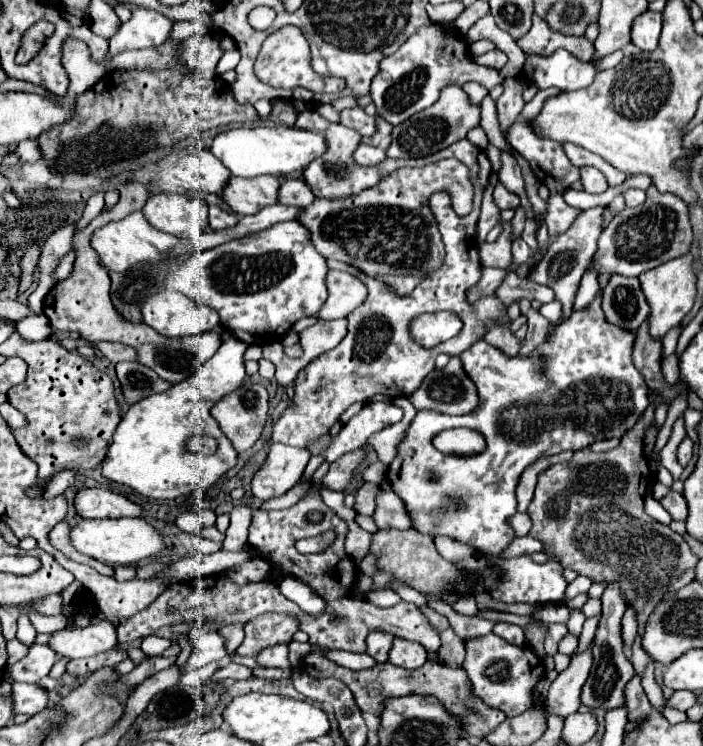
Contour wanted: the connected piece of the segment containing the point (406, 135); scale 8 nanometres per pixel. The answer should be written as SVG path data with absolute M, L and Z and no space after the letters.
M448 86L440 92L440 98L434 106L414 114L406 122L394 126L392 130L392 144L388 148L388 158L424 158L434 152L448 148L450 144L464 140L466 134L478 126L480 122L480 108L472 106L466 92L458 86Z

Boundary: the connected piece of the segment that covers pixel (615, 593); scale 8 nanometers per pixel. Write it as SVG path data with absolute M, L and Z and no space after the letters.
M608 584L602 594L602 618L594 636L594 664L590 670L590 676L582 688L582 704L590 710L602 708L602 710L614 710L624 704L624 686L630 682L630 668L632 662L624 656L624 644L620 638L620 618L626 610L626 598L622 596L622 590L618 590L618 584Z

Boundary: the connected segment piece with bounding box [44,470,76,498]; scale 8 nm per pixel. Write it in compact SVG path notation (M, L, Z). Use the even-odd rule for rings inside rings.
M64 470L64 472L54 474L54 476L50 478L50 484L48 484L48 488L46 488L46 494L44 494L44 496L54 498L54 496L64 494L64 492L66 492L66 488L74 484L74 476L76 476L76 474L74 474L72 470Z

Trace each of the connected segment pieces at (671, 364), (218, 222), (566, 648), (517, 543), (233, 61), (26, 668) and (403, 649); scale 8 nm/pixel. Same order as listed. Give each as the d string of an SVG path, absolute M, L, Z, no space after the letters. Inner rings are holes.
M672 354L672 356L668 358L668 370L664 372L664 376L666 376L666 382L668 382L668 384L676 384L676 382L678 382L680 368L678 368L678 358L676 358L676 354Z
M210 206L210 226L212 226L212 230L230 228L236 222L238 222L238 216L236 214L230 214L230 212L222 210L220 206Z
M567 633L567 635L560 641L558 651L571 656L578 646L578 640L579 638L577 636Z
M524 536L524 538L516 538L510 546L510 550L506 550L506 556L518 556L518 554L534 554L534 552L546 552L546 546L532 538L532 536Z
M237 48L224 52L222 58L216 66L216 74L218 74L218 76L222 76L224 72L234 70L234 68L236 68L236 64L239 63L240 58L241 55Z
M30 646L30 652L16 664L6 668L6 678L10 682L26 682L26 684L36 684L40 678L48 676L50 668L54 666L54 662L58 660L58 656L54 654L54 650L50 650L50 646Z
M394 638L394 644L388 652L388 662L406 670L418 670L426 662L426 658L428 652L420 644L400 638Z

